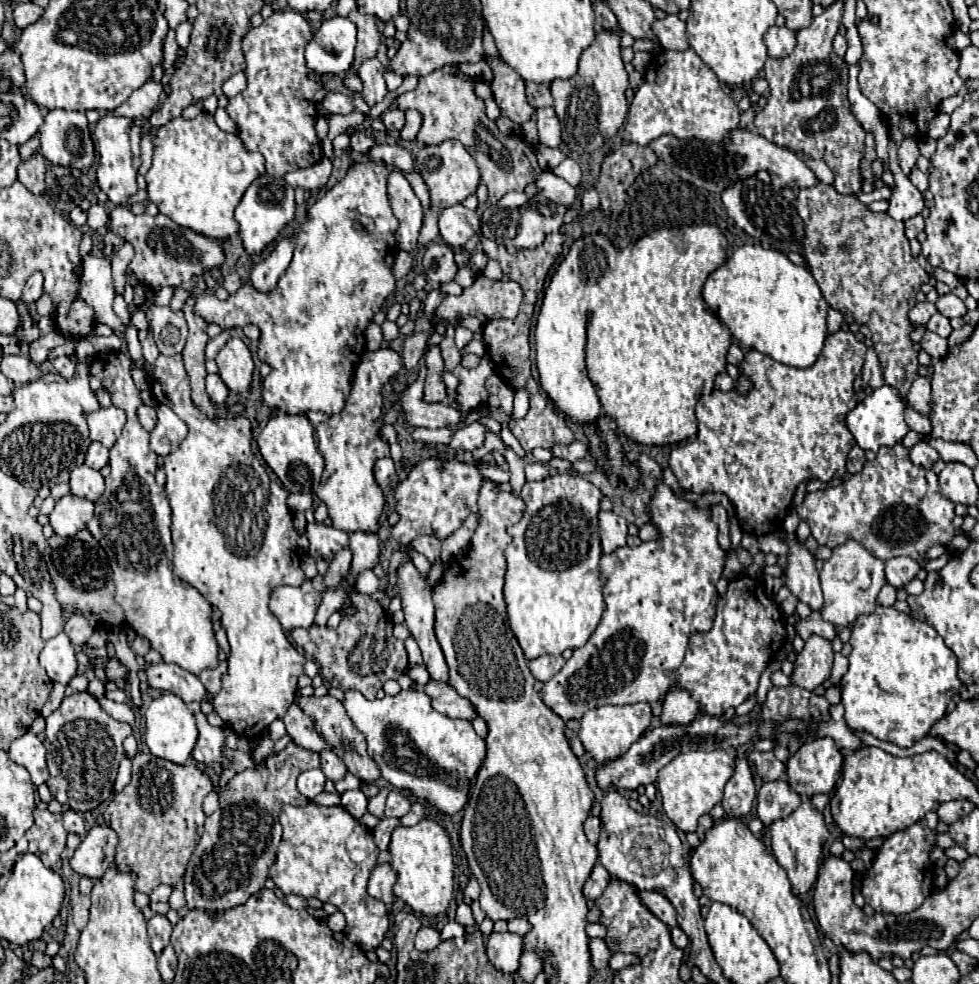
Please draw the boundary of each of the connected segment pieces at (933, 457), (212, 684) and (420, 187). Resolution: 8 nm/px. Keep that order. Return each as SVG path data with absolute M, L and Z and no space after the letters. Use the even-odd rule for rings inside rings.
M919 441L917 445L911 447L911 461L913 461L915 465L933 467L933 463L939 461L939 453L937 453L927 441Z
M221 661L221 665L217 665L215 669L209 671L201 671L199 679L201 683L205 683L205 691L209 691L209 701L217 695L217 691L221 689L221 677L225 673L225 661Z
M405 171L403 175L405 175L405 179L411 183L411 187L413 187L417 199L421 201L421 205L423 205L423 207L429 207L429 205L431 205L431 199L429 199L429 187L427 187L425 179L419 175L419 171Z

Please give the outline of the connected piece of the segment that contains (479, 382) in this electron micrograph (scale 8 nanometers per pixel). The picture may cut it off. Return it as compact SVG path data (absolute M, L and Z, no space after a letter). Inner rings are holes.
M487 357L487 361L479 363L475 369L467 369L457 365L453 369L453 375L459 379L459 385L455 389L455 401L461 407L461 411L471 411L479 405L487 403L487 389L485 389L485 379L493 373L493 363Z

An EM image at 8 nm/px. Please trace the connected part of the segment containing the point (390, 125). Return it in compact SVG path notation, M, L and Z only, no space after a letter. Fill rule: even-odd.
M389 109L381 115L381 121L389 131L399 131L405 125L405 113L401 109Z

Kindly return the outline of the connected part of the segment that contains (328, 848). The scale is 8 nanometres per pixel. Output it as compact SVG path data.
M311 801L305 807L285 805L279 813L279 823L283 825L283 839L277 861L269 869L275 885L283 893L303 895L305 899L317 897L319 901L333 903L347 919L345 935L363 951L377 949L389 929L389 915L385 903L367 893L367 879L377 865L379 853L371 831L353 819L341 805L319 807Z

